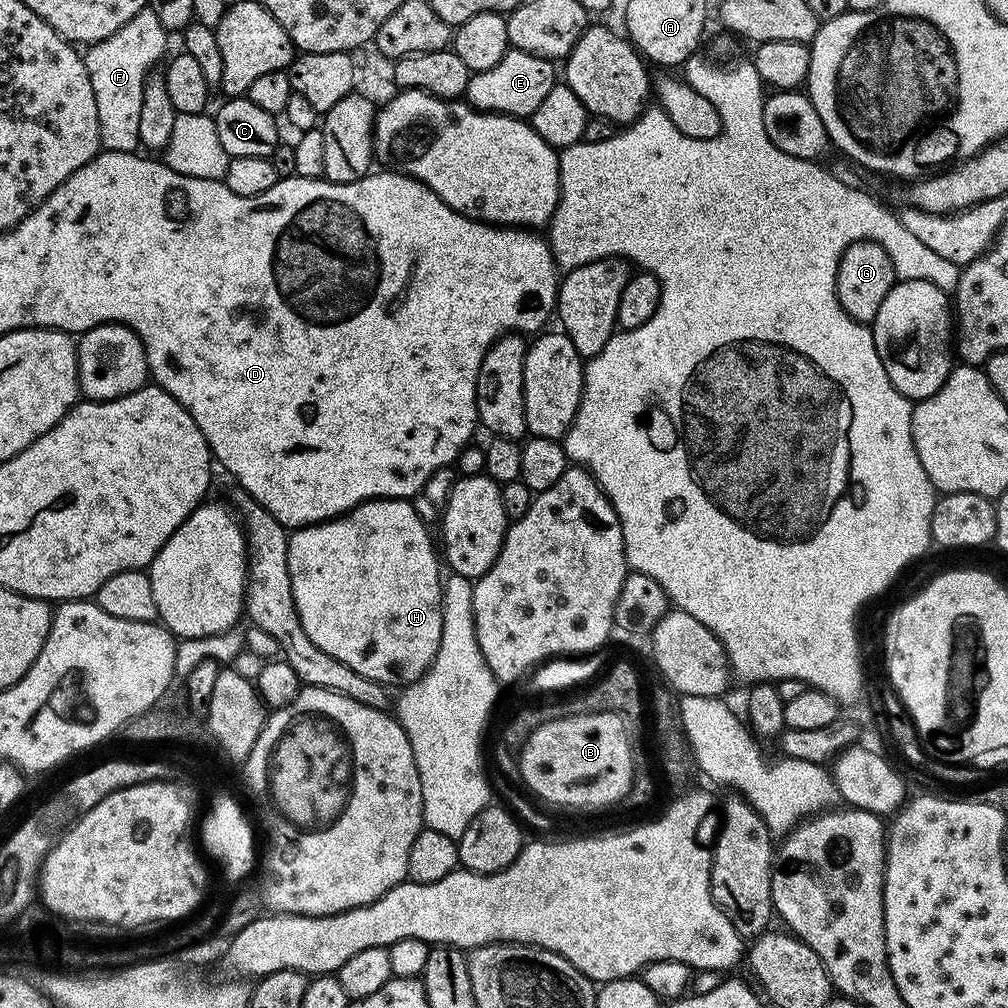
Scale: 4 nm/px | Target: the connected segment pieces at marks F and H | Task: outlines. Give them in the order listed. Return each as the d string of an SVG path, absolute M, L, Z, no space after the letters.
M140 12L109 40L99 40L83 53L90 86L94 86L94 102L98 106L100 143L109 152L136 152L140 144L144 84L155 69L152 67L164 56L164 40L160 36L148 36L148 20L149 13Z
M411 499L368 500L334 520L326 520L322 524L309 524L307 528L297 528L288 538L290 586L293 588L293 600L296 603L296 612L302 630L309 635L310 641L319 650L324 650L338 662L345 663L364 678L385 686L393 686L392 684L407 686L419 680L436 659L443 638L444 585L442 573L440 574L442 560L438 555L437 545L435 548L431 538L428 537L428 528L424 525L423 518L416 513L416 508L412 504L415 503Z

